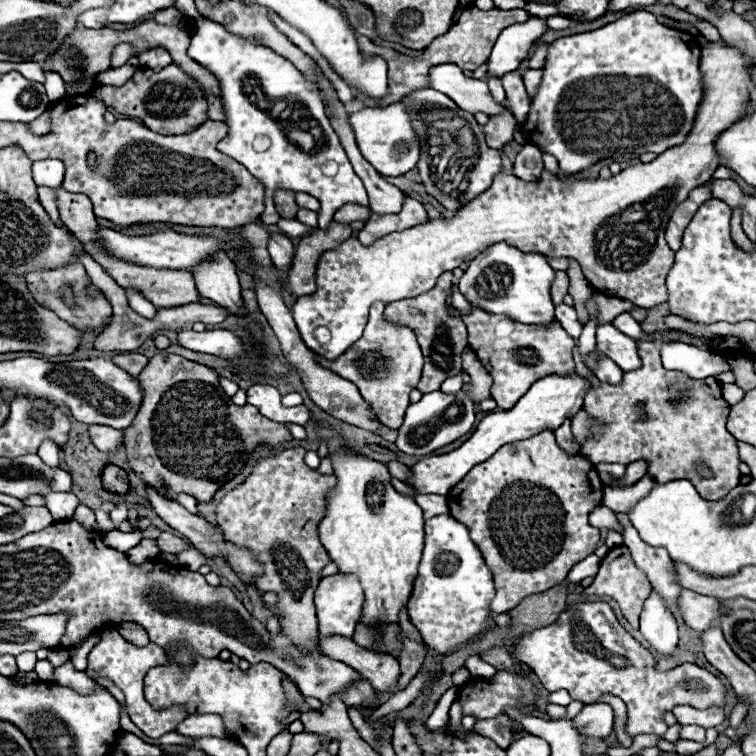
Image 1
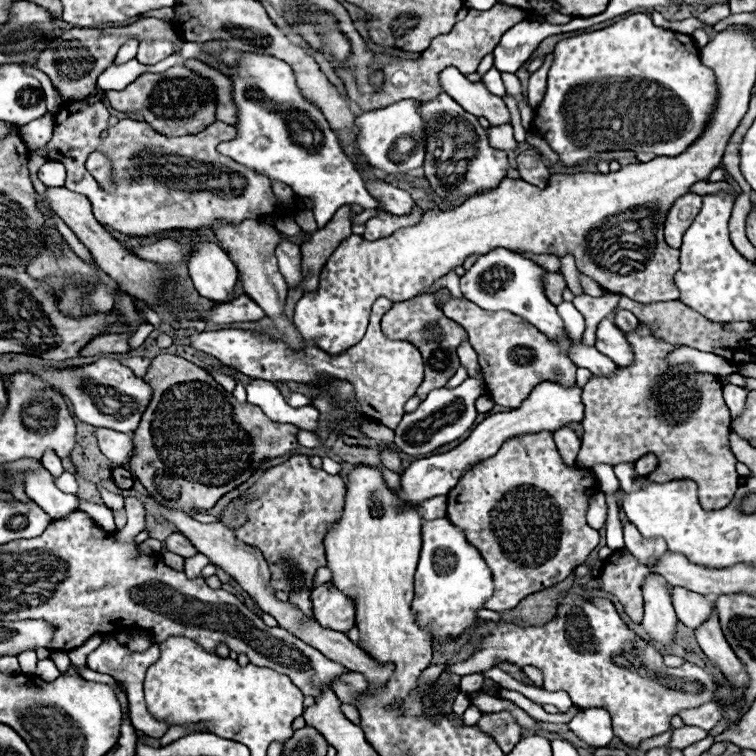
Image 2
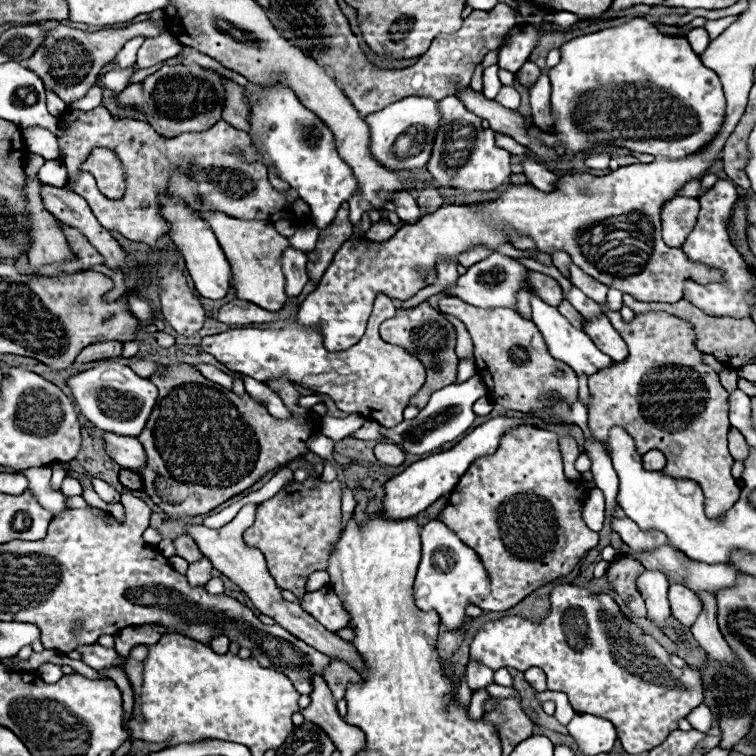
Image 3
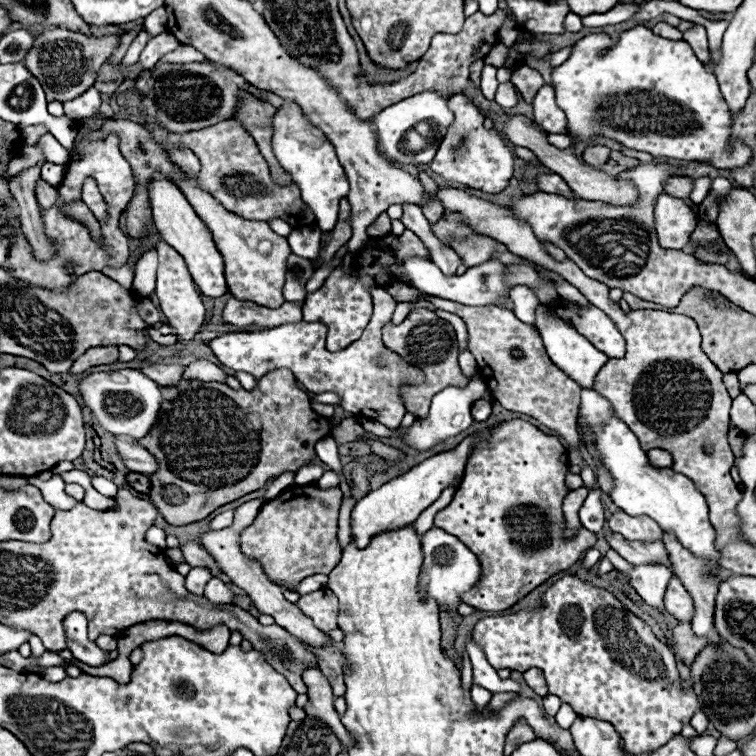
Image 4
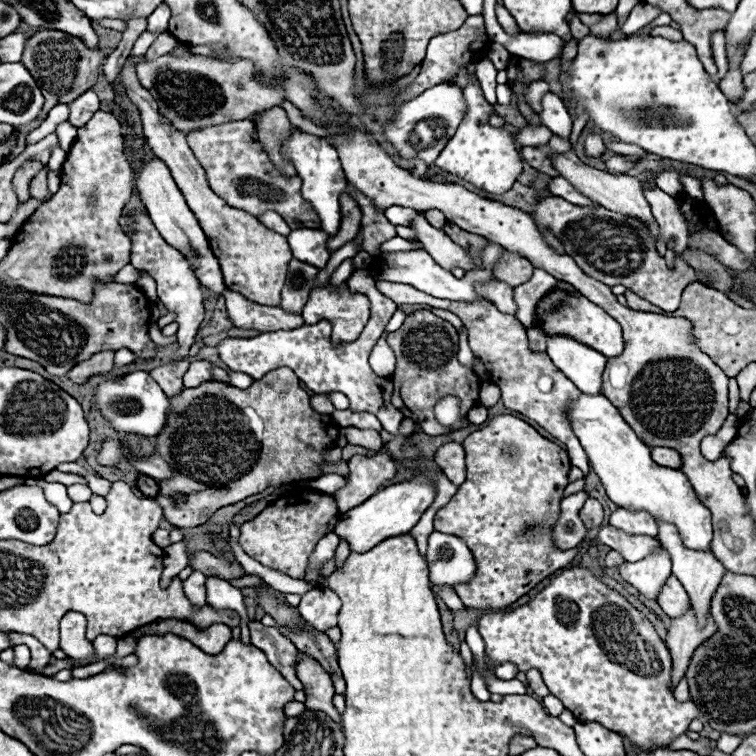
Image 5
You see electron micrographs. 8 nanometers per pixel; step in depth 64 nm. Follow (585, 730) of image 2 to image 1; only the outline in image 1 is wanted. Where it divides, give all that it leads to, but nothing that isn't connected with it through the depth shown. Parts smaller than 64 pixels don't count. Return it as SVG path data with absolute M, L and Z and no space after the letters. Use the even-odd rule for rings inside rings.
M590 704L574 718L578 730L592 738L606 738L612 732L612 708L608 704Z

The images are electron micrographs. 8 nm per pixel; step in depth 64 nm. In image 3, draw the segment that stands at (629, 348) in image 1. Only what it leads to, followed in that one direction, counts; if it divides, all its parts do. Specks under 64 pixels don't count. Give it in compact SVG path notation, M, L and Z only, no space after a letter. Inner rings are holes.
M600 316L600 318L594 318L594 320L586 320L584 322L584 332L614 362L624 362L628 358L628 346L626 346L626 342L614 330L614 326L610 324L610 320L606 316Z

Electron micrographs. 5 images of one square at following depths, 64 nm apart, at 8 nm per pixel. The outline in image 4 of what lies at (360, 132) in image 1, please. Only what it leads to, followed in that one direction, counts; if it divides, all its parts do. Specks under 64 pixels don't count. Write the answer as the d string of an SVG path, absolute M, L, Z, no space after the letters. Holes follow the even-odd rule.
M422 92L422 94L416 94L416 96L404 98L400 102L392 104L392 106L384 108L376 116L372 116L372 122L376 126L376 134L378 134L378 152L384 158L388 158L392 162L398 162L398 164L414 164L414 166L426 166L426 164L430 164L430 160L434 158L434 152L436 152L436 148L440 144L440 138L446 134L446 128L452 124L452 112L448 110L446 100L448 100L448 96L440 96L438 92ZM418 122L428 122L430 124L434 142L430 146L426 146L422 152L416 152L416 154L404 152L400 148L400 140Z

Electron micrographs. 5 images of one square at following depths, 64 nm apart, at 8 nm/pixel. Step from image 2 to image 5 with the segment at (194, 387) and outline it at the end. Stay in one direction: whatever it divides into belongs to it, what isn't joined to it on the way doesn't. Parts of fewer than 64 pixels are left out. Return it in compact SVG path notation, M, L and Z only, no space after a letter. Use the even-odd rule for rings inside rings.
M288 368L268 372L268 376L254 380L246 390L224 382L206 382L196 388L184 388L176 396L168 396L168 402L170 414L162 432L154 436L154 446L158 456L170 464L174 476L158 480L158 494L154 500L162 506L164 518L178 528L200 526L218 508L264 492L268 486L318 478L322 474L320 464L324 464L322 450L338 438L338 424L332 416L312 410L310 394L300 388L300 380Z

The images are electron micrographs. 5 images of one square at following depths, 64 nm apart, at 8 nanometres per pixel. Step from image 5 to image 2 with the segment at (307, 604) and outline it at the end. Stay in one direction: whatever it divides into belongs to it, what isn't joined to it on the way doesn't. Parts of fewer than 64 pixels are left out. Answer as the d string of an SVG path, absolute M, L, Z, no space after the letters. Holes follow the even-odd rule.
M332 580L314 588L312 608L322 628L348 632L354 626L356 604L342 590L338 590Z

